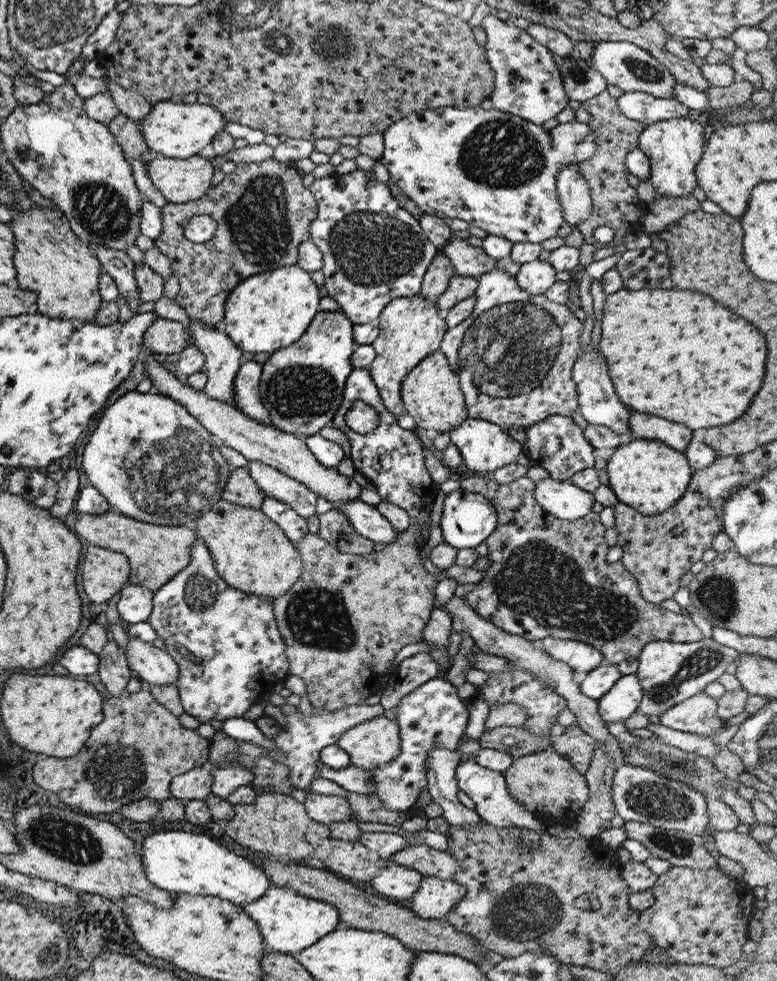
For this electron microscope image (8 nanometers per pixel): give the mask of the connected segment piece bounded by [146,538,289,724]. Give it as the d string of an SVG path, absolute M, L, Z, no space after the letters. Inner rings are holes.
M199 538L190 548L189 564L152 593L152 611L146 622L152 626L156 638L164 641L164 651L178 666L174 685L182 710L197 719L199 724L245 716L257 697L270 694L270 688L288 676L289 663L284 653L284 642L274 622L272 598L245 594L231 588L216 573L209 549ZM175 642L181 644L195 661L183 658L175 649Z

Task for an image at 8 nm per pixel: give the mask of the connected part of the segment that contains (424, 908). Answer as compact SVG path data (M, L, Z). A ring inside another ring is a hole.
M423 875L417 892L411 897L411 910L419 917L443 919L450 908L465 896L466 888L451 878L441 880Z

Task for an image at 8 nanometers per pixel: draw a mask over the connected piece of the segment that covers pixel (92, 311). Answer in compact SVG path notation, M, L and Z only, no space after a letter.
M36 205L12 216L8 226L13 235L13 246L15 246L13 251L15 282L13 284L20 290L35 293L36 301L33 306L37 307L37 314L43 314L49 318L91 323L102 301L97 292L101 274L100 262L88 250L85 242L79 240L69 229L69 224L63 218L61 214L51 209Z

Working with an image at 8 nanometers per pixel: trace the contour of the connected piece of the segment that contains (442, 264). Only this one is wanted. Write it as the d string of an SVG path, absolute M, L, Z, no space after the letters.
M439 252L429 263L423 281L420 285L418 295L427 298L438 298L448 286L449 280L454 276L454 268L445 255Z

